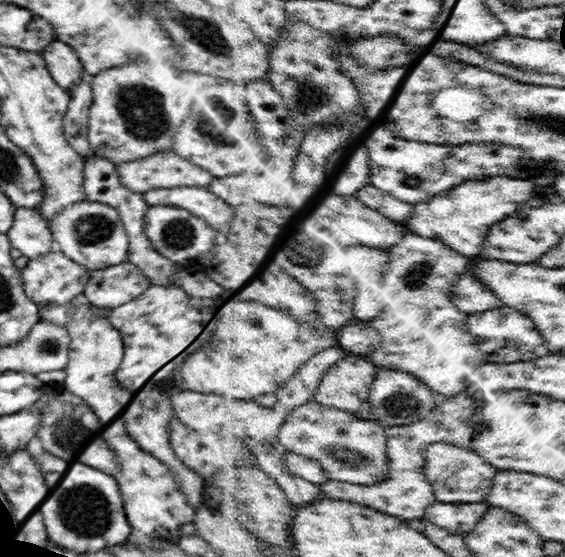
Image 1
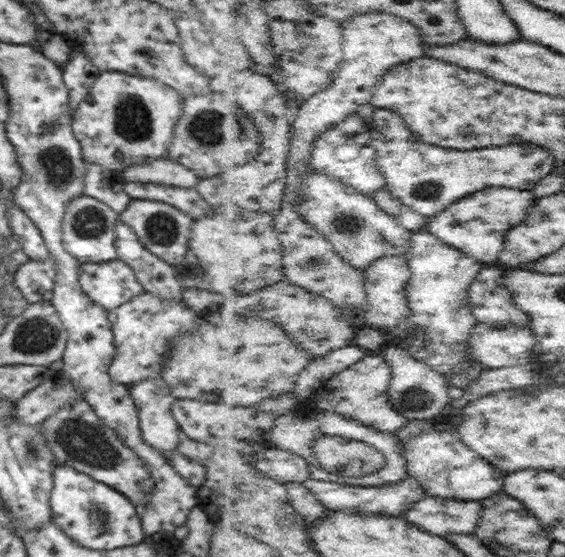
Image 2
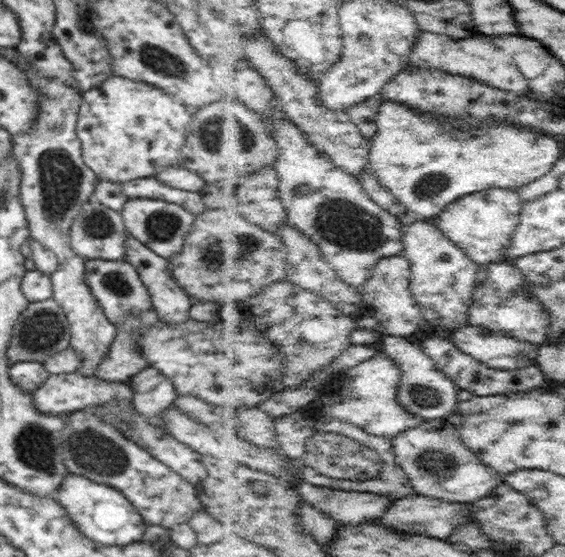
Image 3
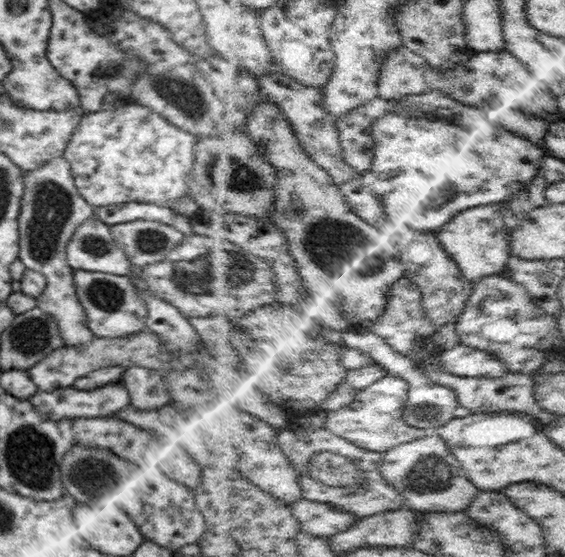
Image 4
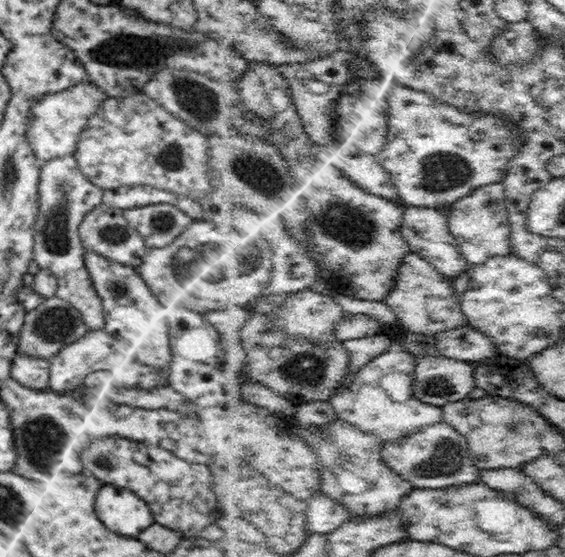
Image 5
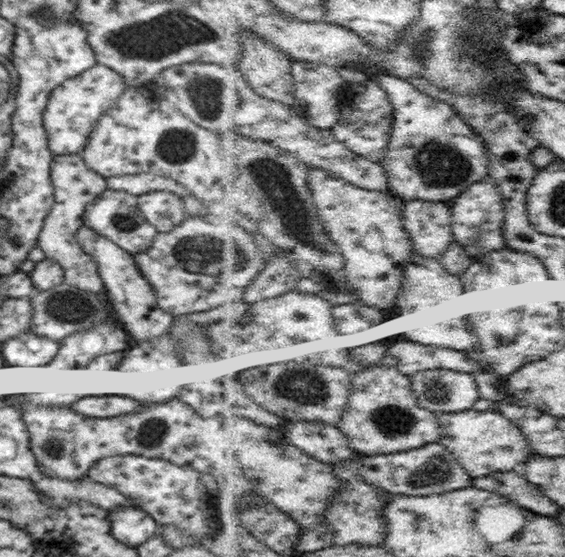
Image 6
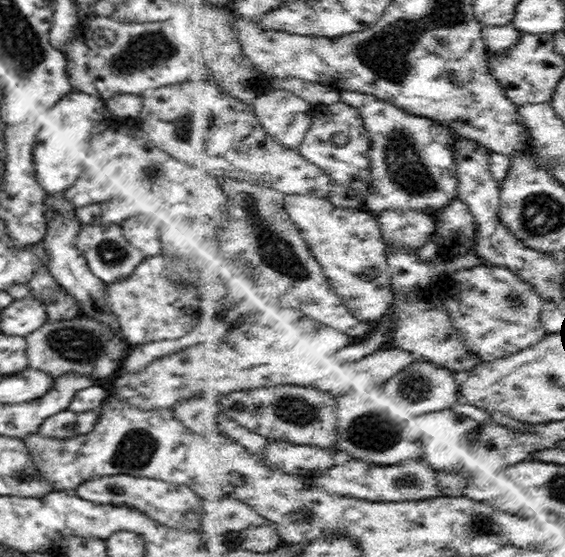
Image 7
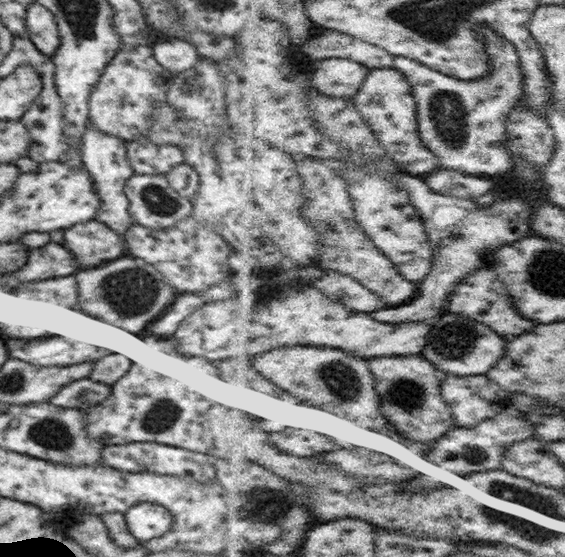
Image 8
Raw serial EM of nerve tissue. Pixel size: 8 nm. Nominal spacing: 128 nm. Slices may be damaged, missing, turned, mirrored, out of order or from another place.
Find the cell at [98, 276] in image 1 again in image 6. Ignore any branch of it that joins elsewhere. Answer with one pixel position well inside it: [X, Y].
[132, 298]

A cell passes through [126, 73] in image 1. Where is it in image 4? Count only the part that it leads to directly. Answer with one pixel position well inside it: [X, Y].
[122, 157]

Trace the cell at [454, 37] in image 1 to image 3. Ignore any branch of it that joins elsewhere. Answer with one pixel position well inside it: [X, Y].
[494, 12]

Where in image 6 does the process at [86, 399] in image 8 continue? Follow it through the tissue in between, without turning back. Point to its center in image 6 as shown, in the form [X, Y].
[101, 407]

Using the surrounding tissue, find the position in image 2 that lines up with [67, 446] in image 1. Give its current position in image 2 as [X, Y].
[58, 437]

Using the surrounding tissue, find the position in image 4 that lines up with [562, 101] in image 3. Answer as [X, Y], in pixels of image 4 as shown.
[553, 117]

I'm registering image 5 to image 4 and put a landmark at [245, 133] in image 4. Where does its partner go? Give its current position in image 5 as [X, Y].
[245, 116]

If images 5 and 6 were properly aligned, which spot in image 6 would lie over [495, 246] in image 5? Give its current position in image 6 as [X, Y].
[491, 243]

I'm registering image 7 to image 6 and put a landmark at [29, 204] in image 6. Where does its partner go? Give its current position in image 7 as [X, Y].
[8, 237]

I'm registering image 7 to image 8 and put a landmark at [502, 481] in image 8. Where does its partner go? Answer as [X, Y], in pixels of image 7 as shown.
[478, 509]

